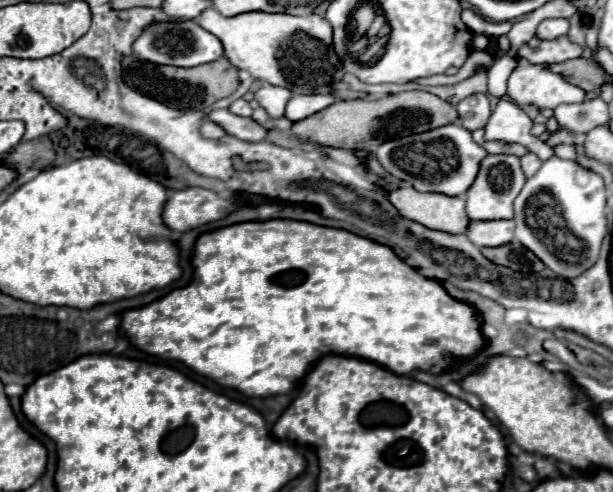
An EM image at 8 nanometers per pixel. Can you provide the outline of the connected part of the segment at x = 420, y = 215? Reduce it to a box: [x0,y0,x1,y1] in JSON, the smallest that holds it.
[388,186,470,234]

